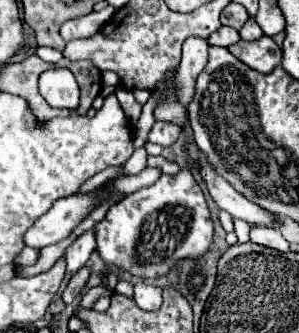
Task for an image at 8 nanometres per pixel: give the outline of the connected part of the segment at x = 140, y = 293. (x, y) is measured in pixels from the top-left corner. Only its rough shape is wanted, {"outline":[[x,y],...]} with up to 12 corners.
{"outline":[[135,284],[135,302],[143,310],[161,306],[161,288]]}

